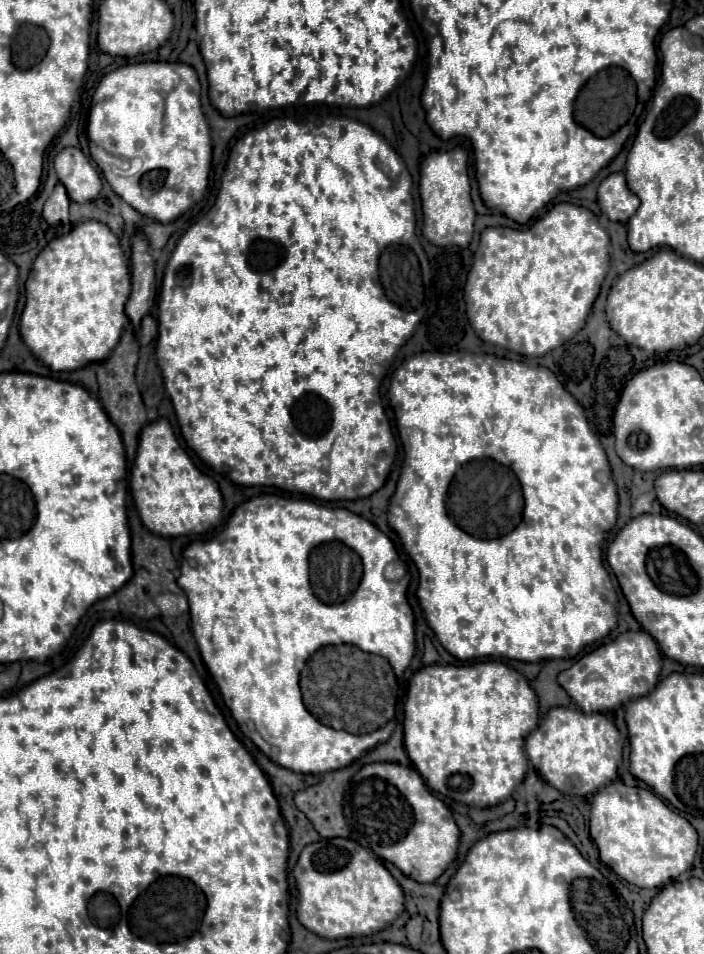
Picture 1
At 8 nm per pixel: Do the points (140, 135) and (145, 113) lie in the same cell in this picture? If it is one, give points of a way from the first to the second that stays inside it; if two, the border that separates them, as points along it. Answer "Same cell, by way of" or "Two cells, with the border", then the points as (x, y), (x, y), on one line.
Same cell, by way of (141, 124)

